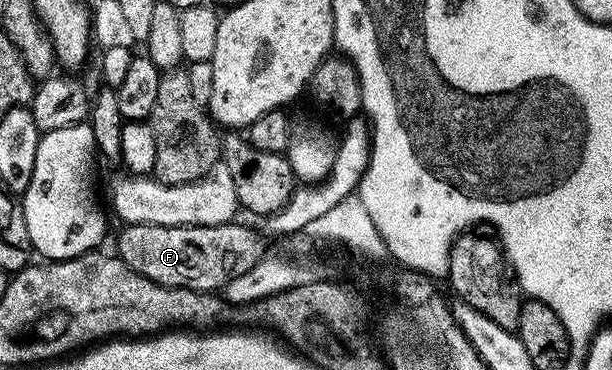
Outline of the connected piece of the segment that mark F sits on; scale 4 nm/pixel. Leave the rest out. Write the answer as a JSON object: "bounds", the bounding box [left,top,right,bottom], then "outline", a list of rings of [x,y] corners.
{"bounds":[117,223,266,292],"outline":[[[228,223],[218,225],[138,224],[125,226],[123,230],[118,237],[117,256],[138,274],[160,283],[161,286],[168,286],[170,289],[219,292],[223,290],[227,282],[252,269],[254,263],[261,260],[266,253],[259,235],[244,223],[238,229],[230,229],[230,223]]]}

